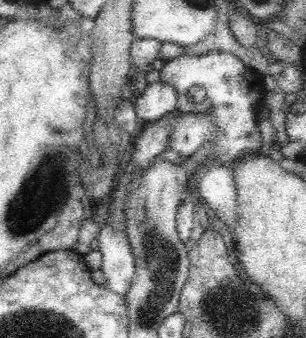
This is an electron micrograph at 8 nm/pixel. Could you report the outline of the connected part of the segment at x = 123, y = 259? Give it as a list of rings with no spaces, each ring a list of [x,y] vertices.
[[[109,223],[101,225],[97,236],[102,253],[101,270],[105,287],[125,295],[135,273],[134,255],[125,232],[118,232]]]

